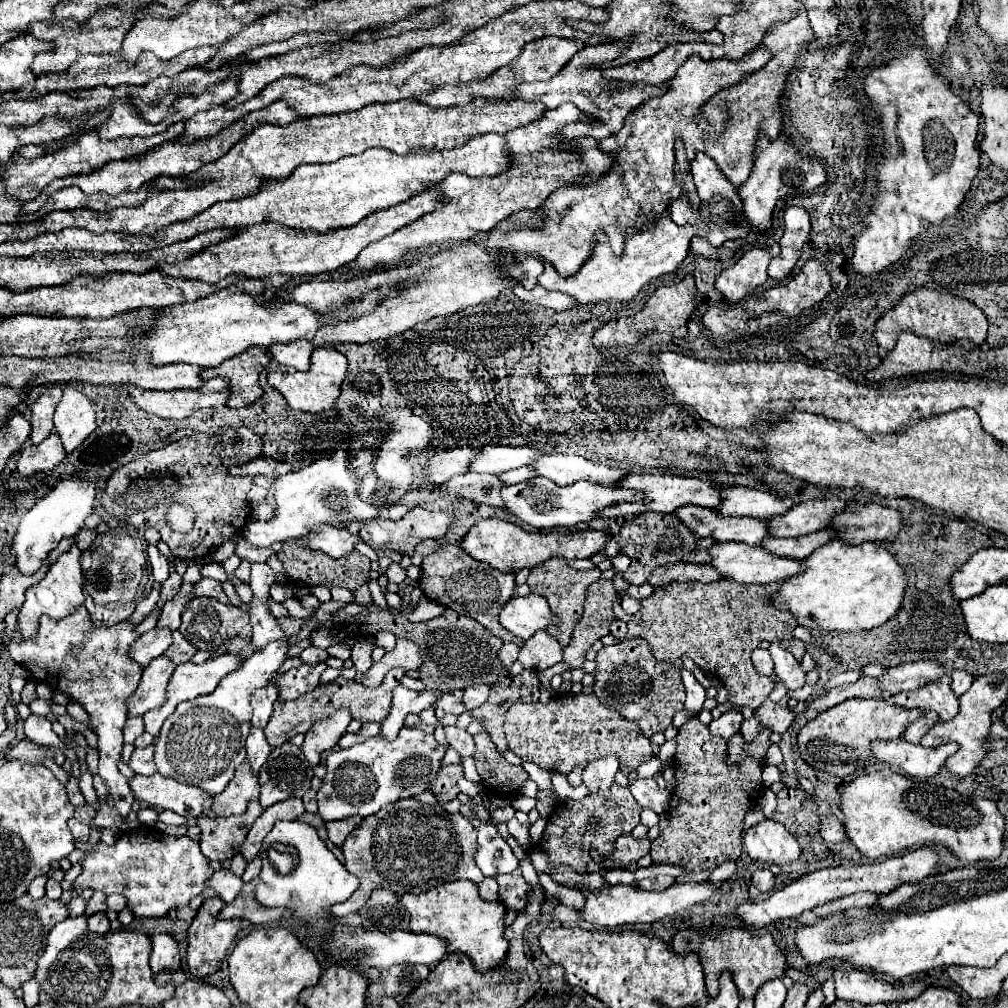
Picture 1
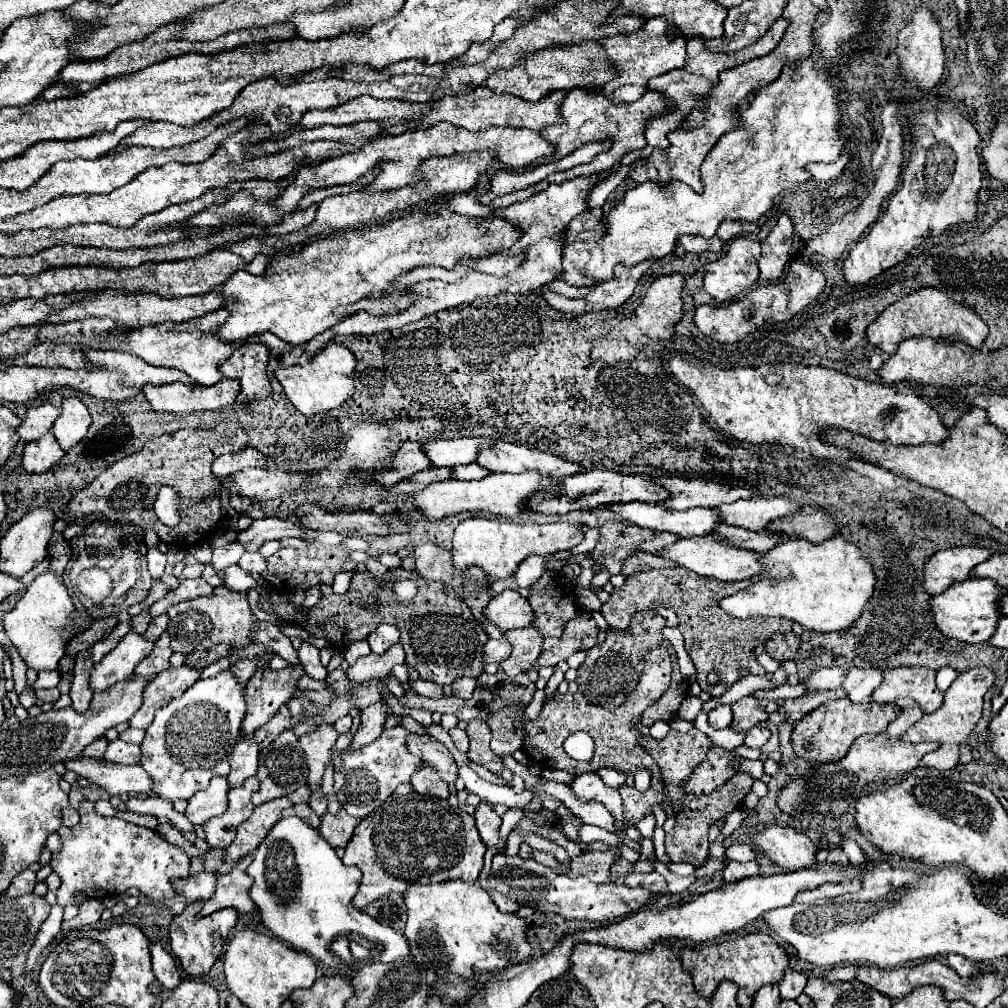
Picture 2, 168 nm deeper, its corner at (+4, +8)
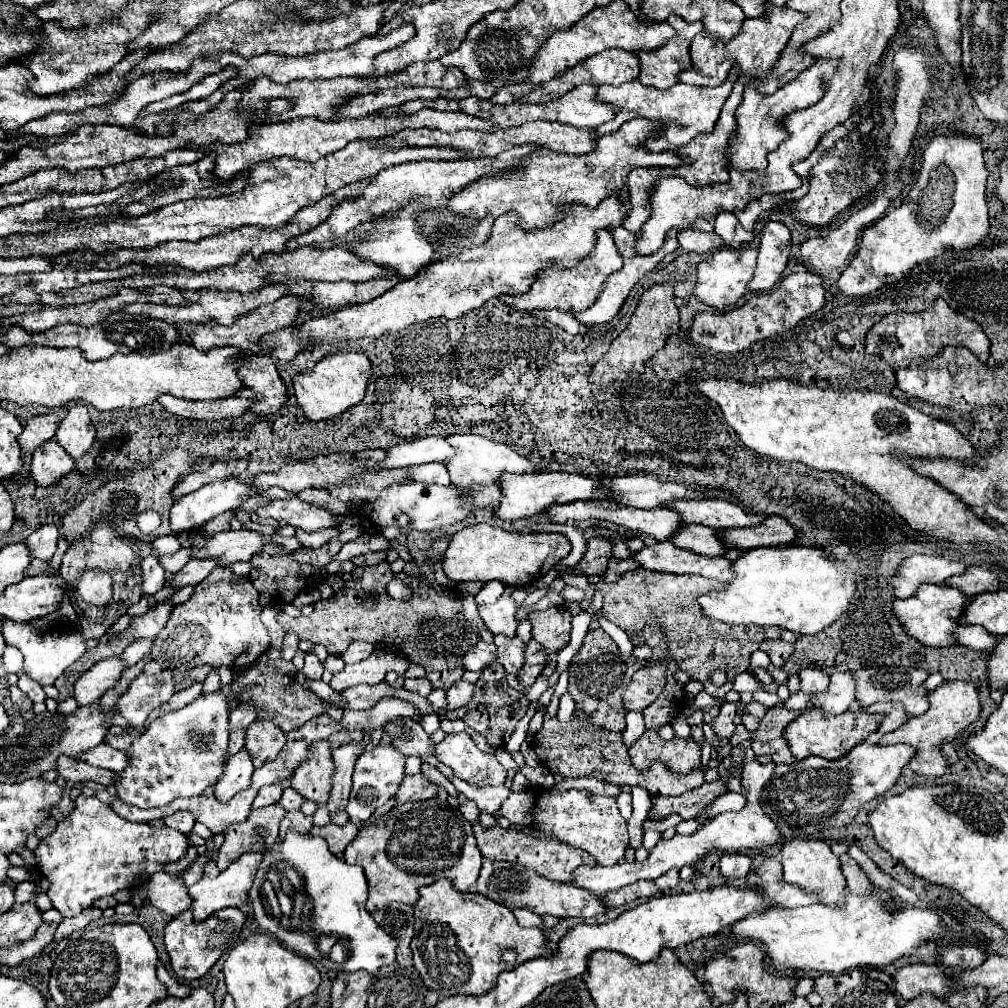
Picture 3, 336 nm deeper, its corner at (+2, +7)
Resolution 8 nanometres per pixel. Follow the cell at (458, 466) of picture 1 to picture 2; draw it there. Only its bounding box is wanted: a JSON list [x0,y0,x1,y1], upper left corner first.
[368,442,432,488]

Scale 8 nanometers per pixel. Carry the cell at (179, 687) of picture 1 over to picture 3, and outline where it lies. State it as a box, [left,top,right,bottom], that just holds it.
[116,669,174,729]

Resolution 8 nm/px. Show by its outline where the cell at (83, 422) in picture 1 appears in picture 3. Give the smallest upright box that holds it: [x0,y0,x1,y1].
[56,403,94,459]

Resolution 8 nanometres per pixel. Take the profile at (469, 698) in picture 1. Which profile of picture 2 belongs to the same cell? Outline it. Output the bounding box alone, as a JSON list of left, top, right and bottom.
[452,678,476,700]

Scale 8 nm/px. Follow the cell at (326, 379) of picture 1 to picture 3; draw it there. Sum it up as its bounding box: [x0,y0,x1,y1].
[294,353,372,421]

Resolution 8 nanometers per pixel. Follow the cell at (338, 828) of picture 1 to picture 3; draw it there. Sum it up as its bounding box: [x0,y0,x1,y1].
[310,821,358,855]

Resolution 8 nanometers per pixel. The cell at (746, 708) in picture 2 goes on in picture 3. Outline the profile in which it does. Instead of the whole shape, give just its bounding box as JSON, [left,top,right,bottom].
[712,703,738,739]

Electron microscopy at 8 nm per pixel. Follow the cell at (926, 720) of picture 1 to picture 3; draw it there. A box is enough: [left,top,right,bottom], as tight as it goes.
[862,703,908,735]

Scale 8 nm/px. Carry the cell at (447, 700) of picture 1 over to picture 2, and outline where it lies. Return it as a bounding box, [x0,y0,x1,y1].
[410,680,444,698]

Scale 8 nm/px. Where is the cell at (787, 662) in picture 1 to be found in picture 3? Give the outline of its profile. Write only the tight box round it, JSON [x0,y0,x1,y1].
[732,673,760,693]

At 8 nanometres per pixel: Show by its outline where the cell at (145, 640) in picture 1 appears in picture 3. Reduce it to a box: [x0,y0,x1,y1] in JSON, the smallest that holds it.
[72,655,124,705]

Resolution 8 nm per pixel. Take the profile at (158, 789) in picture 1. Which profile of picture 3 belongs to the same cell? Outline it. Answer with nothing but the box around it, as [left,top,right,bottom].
[56,755,116,785]

